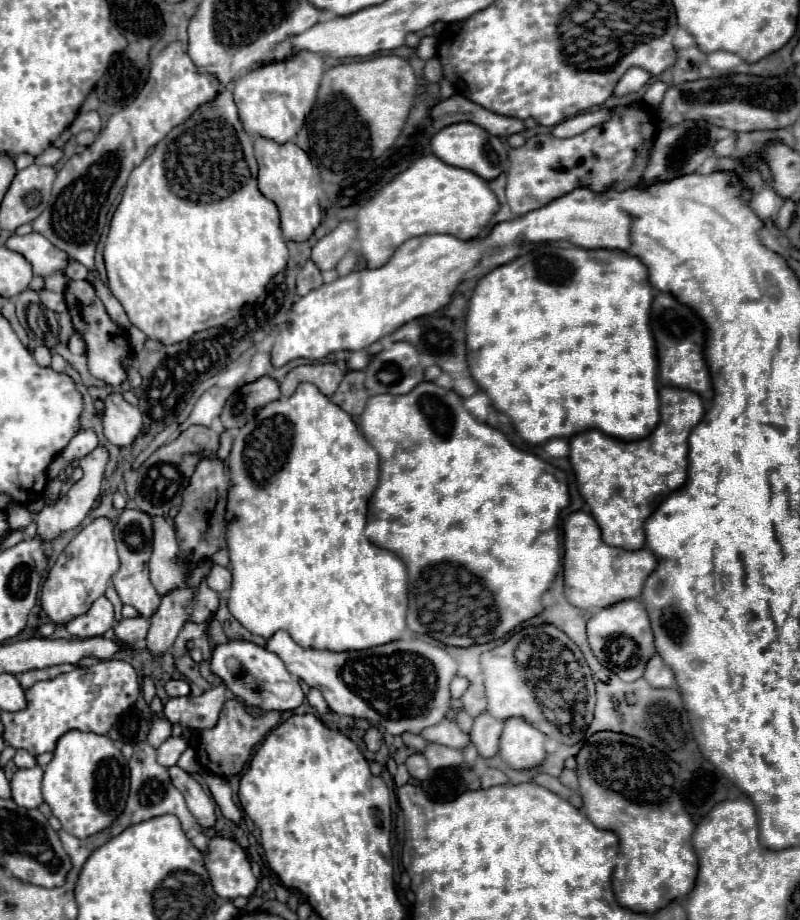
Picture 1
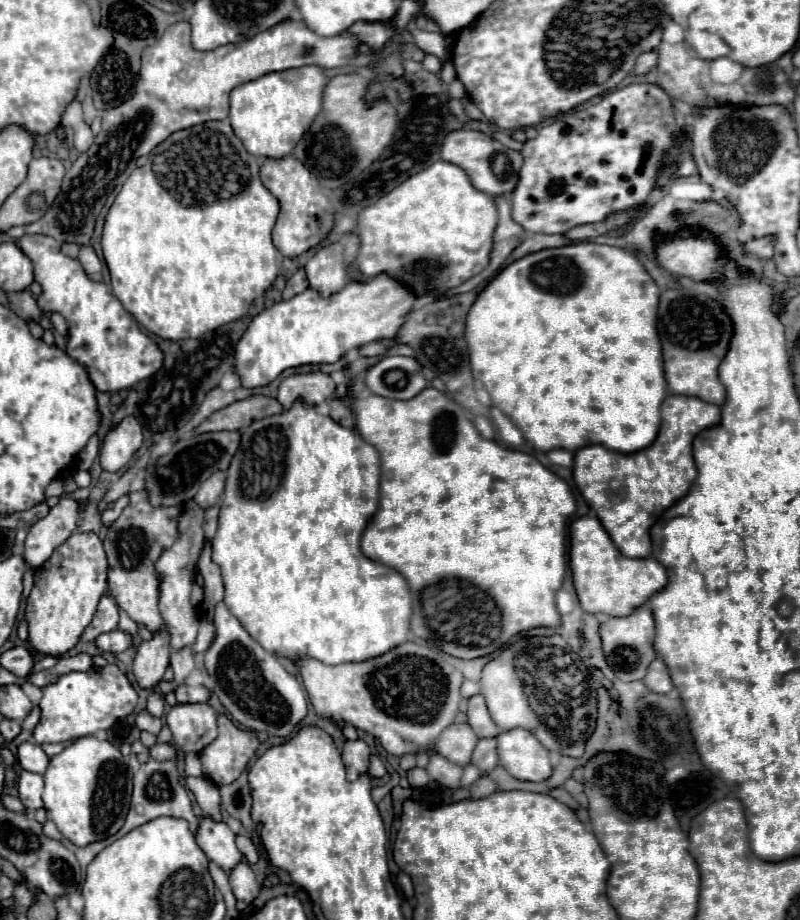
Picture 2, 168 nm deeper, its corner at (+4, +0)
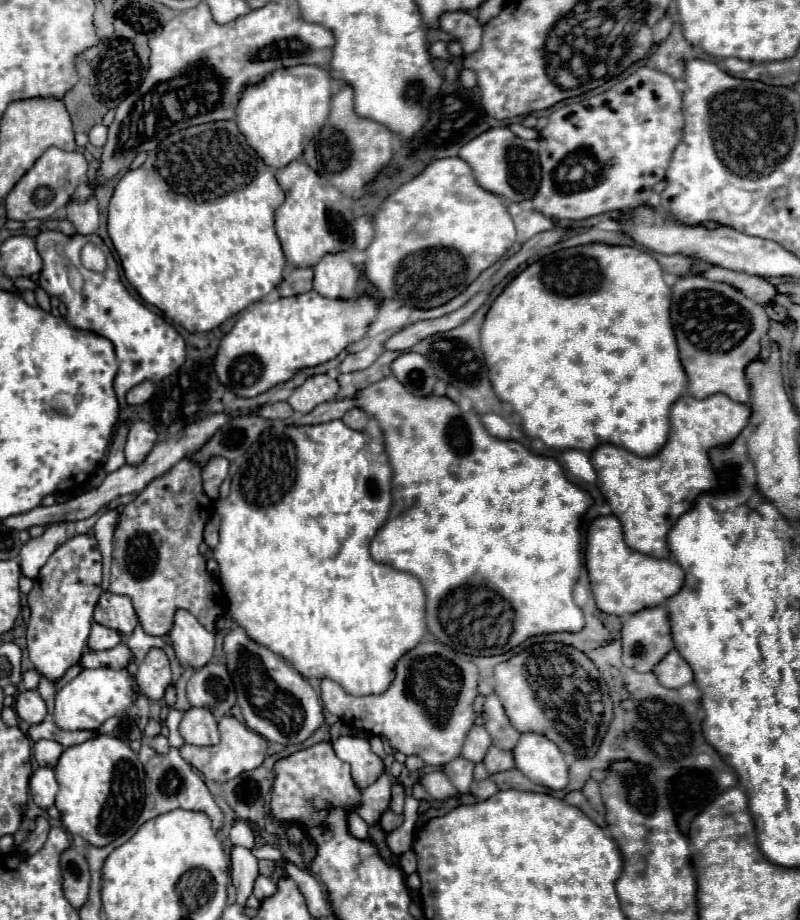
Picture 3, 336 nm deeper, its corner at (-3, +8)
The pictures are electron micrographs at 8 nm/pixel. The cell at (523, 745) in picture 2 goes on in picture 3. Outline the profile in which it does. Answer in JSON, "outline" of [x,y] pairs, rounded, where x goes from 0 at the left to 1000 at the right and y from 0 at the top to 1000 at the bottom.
{"outline":[[[654,797],[641,821],[644,834],[666,851],[689,860],[701,860],[709,855],[711,834],[699,812],[691,810],[691,805],[686,805],[681,799]]]}

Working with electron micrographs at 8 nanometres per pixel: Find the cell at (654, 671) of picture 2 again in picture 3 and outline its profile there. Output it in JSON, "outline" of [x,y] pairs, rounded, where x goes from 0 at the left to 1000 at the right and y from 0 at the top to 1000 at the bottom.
{"outline":[[[846,705],[836,708],[821,723],[819,723],[819,734],[826,745],[834,749],[849,749],[859,742],[866,742],[866,729],[861,721],[846,710]]]}

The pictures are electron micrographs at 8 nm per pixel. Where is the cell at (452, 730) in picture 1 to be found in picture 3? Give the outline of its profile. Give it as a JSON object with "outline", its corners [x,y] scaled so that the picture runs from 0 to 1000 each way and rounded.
{"outline":[[[591,788],[591,792],[584,797],[584,803],[581,803],[581,810],[579,810],[579,823],[591,827],[591,829],[601,829],[609,814],[614,810],[614,801],[609,797],[606,790],[601,788]]]}

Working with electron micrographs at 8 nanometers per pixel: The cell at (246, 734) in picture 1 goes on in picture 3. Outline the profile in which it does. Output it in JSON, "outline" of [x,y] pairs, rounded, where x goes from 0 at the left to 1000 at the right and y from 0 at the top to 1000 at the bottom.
{"outline":[[[291,777],[279,779],[274,784],[274,797],[276,797],[276,805],[271,810],[264,810],[264,812],[229,810],[226,812],[226,823],[239,834],[244,834],[259,847],[266,847],[266,849],[289,849],[291,845],[301,842],[304,838],[321,836],[329,829],[329,825],[334,821],[334,805],[324,797],[316,797],[311,790],[299,786]]]}

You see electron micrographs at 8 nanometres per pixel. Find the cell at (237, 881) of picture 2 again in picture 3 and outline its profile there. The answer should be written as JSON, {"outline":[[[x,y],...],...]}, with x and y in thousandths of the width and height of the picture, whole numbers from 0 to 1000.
{"outline":[[[331,951],[321,953],[316,973],[319,973],[324,979],[331,979],[331,977],[336,977],[336,975],[344,973],[344,971],[346,971],[346,962],[344,962],[341,955],[336,955],[336,953],[331,953]]]}

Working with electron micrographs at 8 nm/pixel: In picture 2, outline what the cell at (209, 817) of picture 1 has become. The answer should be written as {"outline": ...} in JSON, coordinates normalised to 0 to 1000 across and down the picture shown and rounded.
{"outline":[[[255,886],[245,903],[248,921],[275,940],[283,949],[303,934],[303,927],[293,918],[293,905],[280,892],[268,892],[263,886]]]}

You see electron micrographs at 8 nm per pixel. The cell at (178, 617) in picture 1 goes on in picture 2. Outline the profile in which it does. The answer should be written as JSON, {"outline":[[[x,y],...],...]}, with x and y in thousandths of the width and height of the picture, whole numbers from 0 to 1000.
{"outline":[[[200,684],[193,686],[188,697],[180,697],[170,705],[168,714],[168,736],[175,747],[193,747],[203,740],[213,714],[213,688]]]}

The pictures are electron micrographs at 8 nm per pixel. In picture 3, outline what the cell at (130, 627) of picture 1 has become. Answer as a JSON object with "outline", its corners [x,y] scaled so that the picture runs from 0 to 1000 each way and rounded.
{"outline":[[[116,677],[114,679],[114,690],[111,690],[111,697],[109,697],[109,703],[116,705],[116,708],[126,708],[126,705],[139,705],[144,703],[146,699],[151,699],[151,690],[141,684],[134,684],[124,677]]]}

